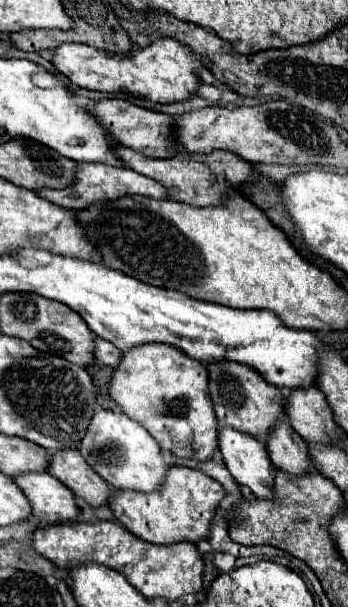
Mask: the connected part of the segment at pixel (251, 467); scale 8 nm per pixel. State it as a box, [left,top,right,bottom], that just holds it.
[218,424,274,498]

